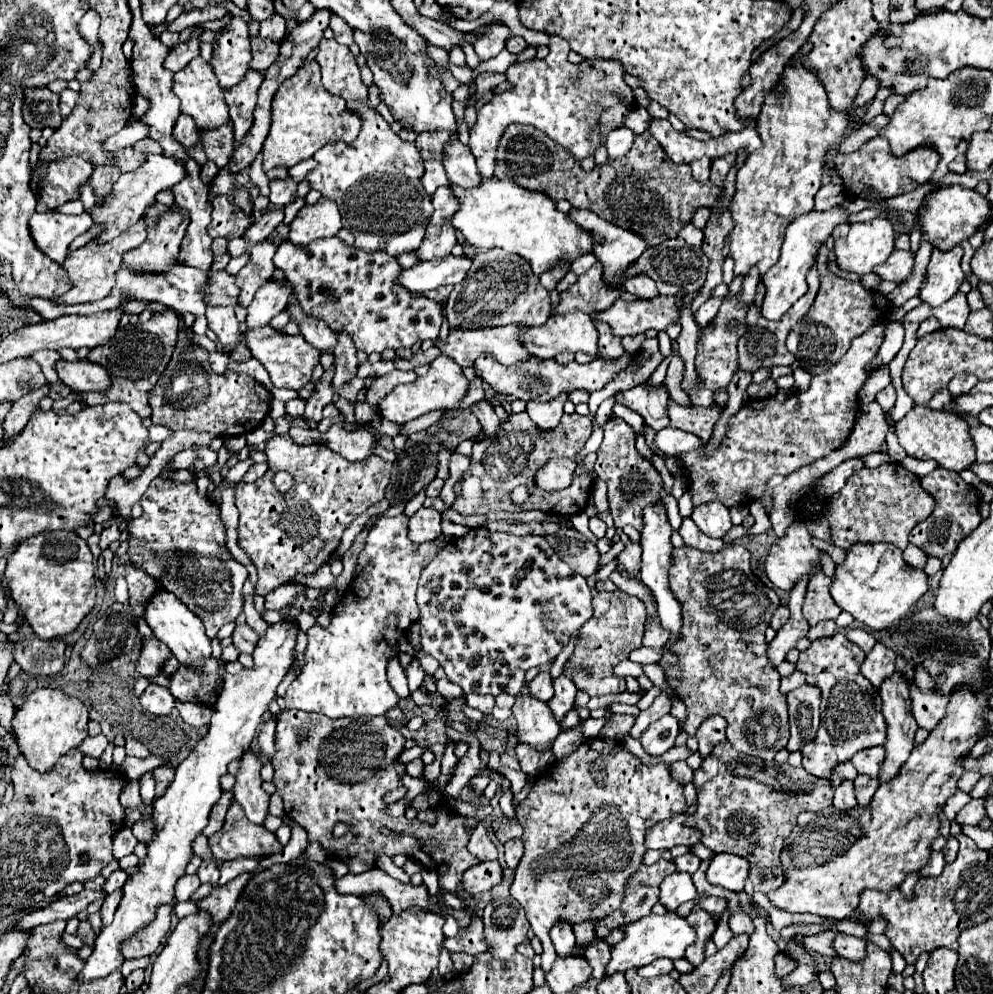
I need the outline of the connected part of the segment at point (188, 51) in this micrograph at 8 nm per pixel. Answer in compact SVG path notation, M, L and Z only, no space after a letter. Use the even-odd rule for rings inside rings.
M191 38L179 46L175 46L171 52L169 52L169 58L165 60L165 68L171 70L171 72L177 72L181 70L185 64L189 64L189 60L197 58L199 56L199 38Z

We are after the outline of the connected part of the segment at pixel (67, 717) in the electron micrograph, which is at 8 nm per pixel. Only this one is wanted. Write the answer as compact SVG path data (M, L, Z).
M41 688L29 694L25 704L15 712L13 730L17 736L17 746L25 754L29 766L35 770L49 770L63 754L77 748L87 738L89 712L81 700L67 696L63 690Z

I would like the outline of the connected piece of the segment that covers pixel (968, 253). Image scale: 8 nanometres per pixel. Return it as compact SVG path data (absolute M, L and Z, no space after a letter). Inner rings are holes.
M968 240L963 241L960 246L964 251L963 257L961 259L961 268L965 276L967 276L971 273L970 261L975 253L975 250L972 248Z

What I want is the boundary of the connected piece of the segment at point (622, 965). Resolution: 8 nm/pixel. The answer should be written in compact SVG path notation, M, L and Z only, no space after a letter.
M667 910L665 914L647 914L645 918L629 924L625 928L625 940L619 944L613 944L613 952L611 952L611 960L607 964L607 972L605 974L613 974L613 972L627 972L629 968L641 968L657 958L685 958L685 950L697 940L697 932L695 928L689 926L685 916L679 916L677 912Z

